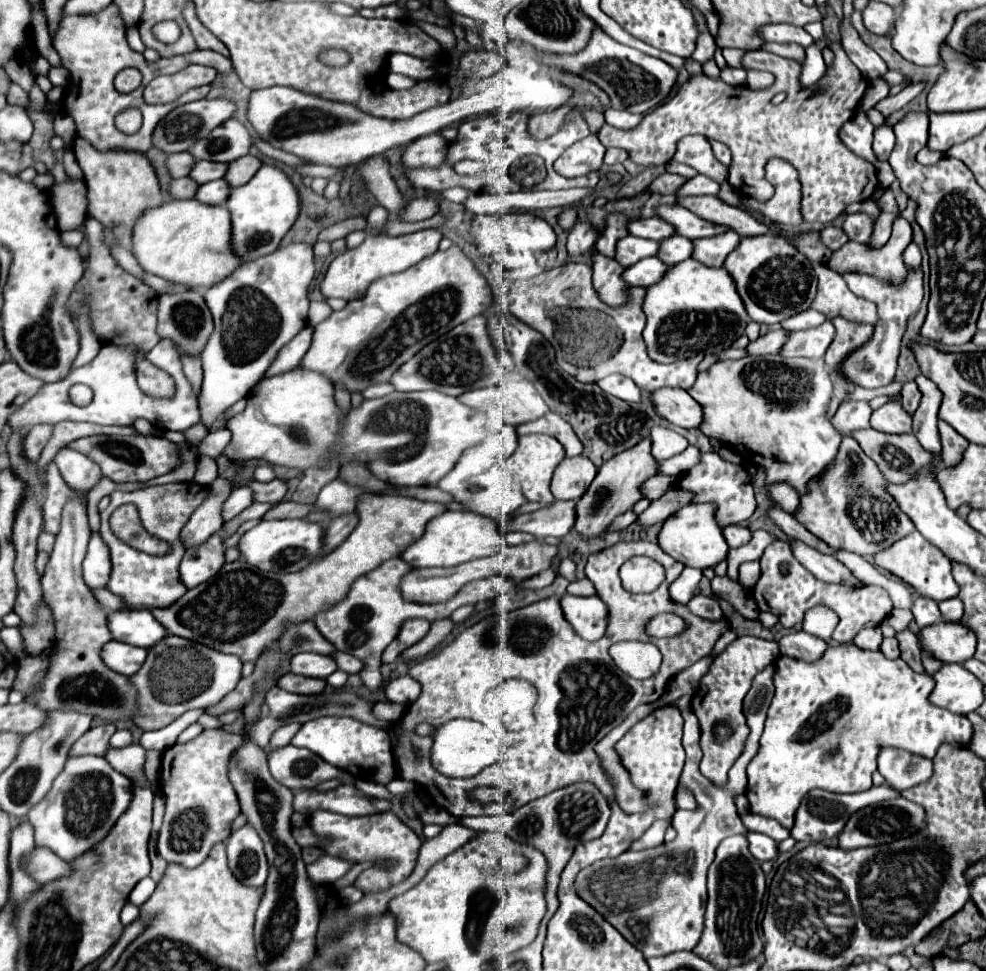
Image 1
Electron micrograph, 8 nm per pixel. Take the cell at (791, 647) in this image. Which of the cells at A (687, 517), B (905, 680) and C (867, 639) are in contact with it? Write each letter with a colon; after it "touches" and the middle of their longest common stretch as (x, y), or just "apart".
A: apart
B: touches (806, 660)
C: apart

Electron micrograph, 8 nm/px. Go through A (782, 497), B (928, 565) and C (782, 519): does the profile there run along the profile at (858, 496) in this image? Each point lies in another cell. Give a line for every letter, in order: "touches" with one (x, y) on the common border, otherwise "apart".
A: touches (797, 505)
B: touches (891, 544)
C: touches (813, 533)

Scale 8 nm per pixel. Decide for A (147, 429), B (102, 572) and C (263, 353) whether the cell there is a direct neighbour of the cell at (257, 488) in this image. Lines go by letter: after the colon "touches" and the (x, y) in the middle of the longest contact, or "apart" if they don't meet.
A: apart
B: apart
C: apart

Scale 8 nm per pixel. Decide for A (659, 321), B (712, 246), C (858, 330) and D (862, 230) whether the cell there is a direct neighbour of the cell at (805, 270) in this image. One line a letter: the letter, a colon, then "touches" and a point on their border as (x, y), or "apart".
A: touches (738, 292)
B: touches (731, 251)
C: apart
D: apart

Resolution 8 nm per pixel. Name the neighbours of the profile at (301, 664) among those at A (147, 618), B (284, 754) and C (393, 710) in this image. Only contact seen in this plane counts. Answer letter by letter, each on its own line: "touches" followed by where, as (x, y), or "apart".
A: apart
B: apart
C: apart

